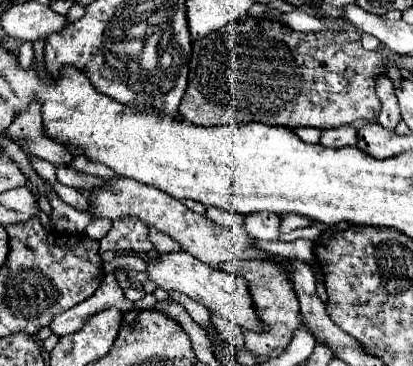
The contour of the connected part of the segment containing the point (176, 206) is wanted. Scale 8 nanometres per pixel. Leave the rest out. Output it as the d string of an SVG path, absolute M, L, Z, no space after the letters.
M114 177L114 179L104 179L102 187L78 189L78 191L88 195L88 211L92 215L106 217L106 219L112 219L112 221L122 219L122 217L138 217L148 227L156 227L158 231L172 237L180 245L182 251L194 255L198 261L206 263L210 267L216 267L216 265L222 265L222 263L234 261L234 259L242 259L242 261L246 261L246 259L262 259L262 261L274 261L288 275L294 273L294 265L292 265L290 259L280 257L280 255L270 255L268 251L256 247L254 237L250 237L244 227L240 227L240 229L220 227L214 221L204 219L204 215L198 215L198 213L190 211L178 199L166 195L164 191L160 191L156 187L142 185L142 183L132 181L128 177Z

